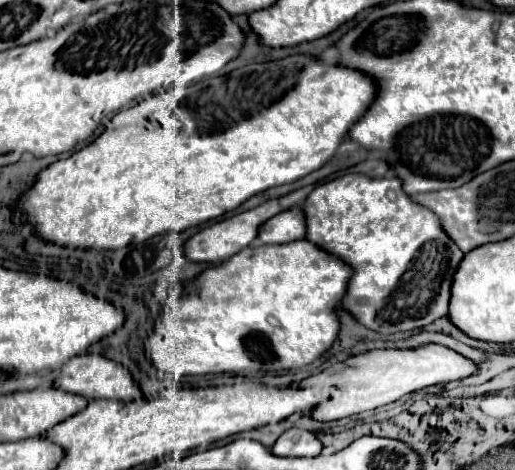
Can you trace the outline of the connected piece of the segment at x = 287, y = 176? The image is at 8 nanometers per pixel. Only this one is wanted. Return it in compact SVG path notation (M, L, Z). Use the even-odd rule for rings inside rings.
M298 53L298 55L288 55L288 57L276 59L276 61L252 63L252 65L240 67L228 75L212 77L212 79L204 79L200 83L194 83L188 87L184 99L178 101L176 105L168 105L168 99L162 99L162 95L146 97L140 103L136 103L134 107L120 111L106 125L104 133L96 141L92 141L90 145L86 145L78 153L70 155L68 159L60 159L60 161L52 163L50 167L46 167L44 171L40 171L36 185L18 203L22 215L20 217L16 215L16 219L32 221L36 227L36 233L46 241L52 241L58 245L68 245L68 247L84 247L84 249L120 249L124 245L140 243L140 241L146 241L148 237L154 237L154 235L160 235L166 231L184 231L188 227L200 225L208 219L216 219L216 217L236 209L240 203L244 203L246 199L250 199L256 193L262 193L270 187L276 187L276 185L298 181L300 177L320 169L326 161L330 161L334 157L340 143L348 137L350 127L368 111L368 107L374 103L376 95L378 95L378 83L370 75L366 75L364 71L344 67L338 63L326 65L310 53Z

